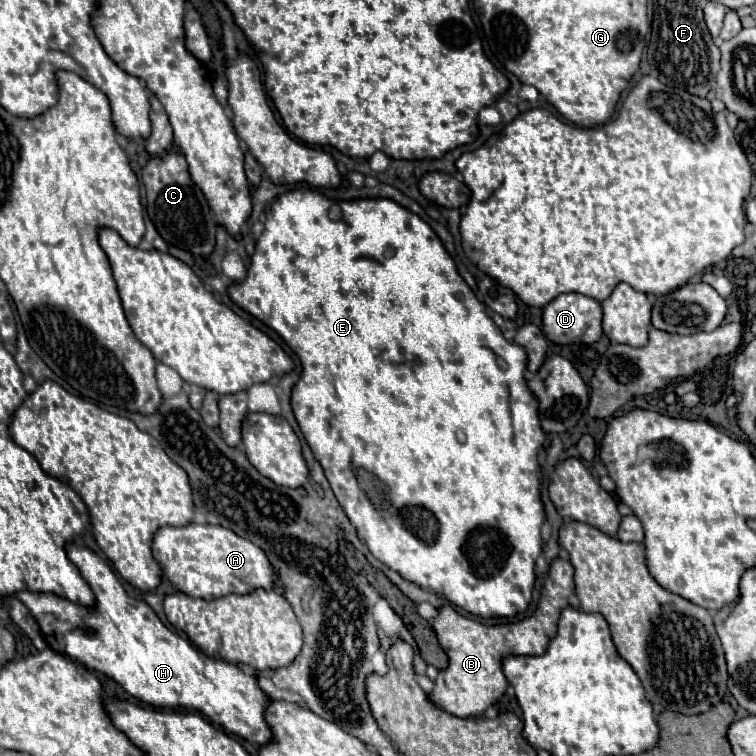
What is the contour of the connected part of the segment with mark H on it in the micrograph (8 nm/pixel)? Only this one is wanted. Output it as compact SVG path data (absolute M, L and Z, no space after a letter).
M69 544L67 556L91 586L95 594L93 606L81 606L51 592L15 592L15 598L29 608L45 642L55 652L113 678L141 702L157 708L191 708L223 730L249 742L269 742L271 732L263 720L269 696L257 686L255 676L243 674L237 666L203 654L187 638L171 632L145 602L127 596L111 566L93 550Z

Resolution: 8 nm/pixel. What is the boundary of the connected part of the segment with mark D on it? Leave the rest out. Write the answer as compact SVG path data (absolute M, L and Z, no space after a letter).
M559 294L543 308L543 332L555 344L593 344L603 336L601 304L583 294Z

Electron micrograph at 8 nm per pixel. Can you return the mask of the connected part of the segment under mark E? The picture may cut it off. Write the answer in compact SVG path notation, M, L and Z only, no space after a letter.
M311 188L281 194L267 210L265 230L255 244L247 276L229 286L229 298L245 312L273 328L301 360L301 376L291 392L291 406L299 428L357 534L365 540L371 554L405 580L431 588L451 604L469 614L495 618L515 616L531 602L535 584L535 558L541 554L541 524L545 520L537 480L537 448L545 434L539 426L537 398L529 392L523 372L527 354L521 346L503 338L487 308L459 276L453 258L443 248L437 234L417 214L409 212L391 198L331 200Z

